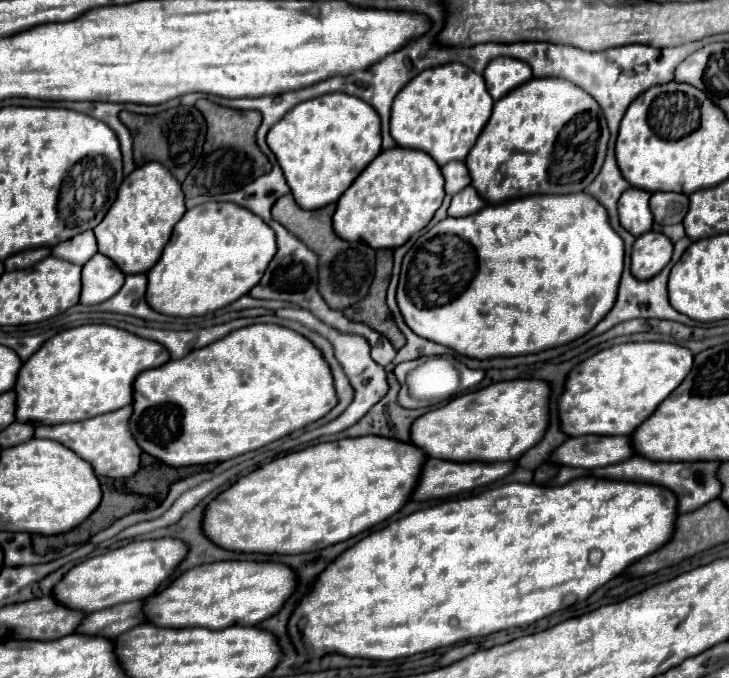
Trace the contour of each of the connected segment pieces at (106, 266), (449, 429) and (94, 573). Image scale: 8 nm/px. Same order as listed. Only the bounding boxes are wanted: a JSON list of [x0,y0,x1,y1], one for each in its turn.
[[82,254,124,304],[410,380,550,462],[52,538,186,612]]

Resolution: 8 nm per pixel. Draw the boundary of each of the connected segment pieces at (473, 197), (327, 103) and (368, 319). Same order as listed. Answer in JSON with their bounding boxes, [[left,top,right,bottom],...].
[[448,186,486,216],[268,92,380,210],[346,250,404,350]]

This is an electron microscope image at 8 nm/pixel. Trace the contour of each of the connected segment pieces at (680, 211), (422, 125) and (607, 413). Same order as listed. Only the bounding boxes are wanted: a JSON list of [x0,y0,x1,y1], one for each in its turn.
[[650,192,688,224],[390,62,494,166],[558,342,692,436]]

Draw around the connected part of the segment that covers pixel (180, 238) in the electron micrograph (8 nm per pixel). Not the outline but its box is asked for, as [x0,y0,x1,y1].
[146,202,276,316]

